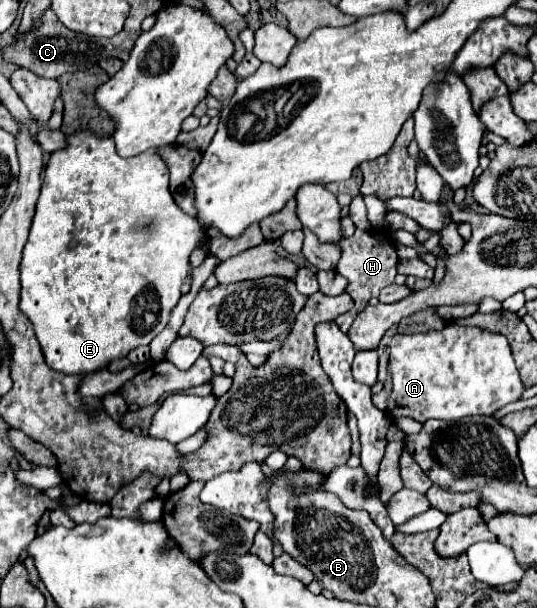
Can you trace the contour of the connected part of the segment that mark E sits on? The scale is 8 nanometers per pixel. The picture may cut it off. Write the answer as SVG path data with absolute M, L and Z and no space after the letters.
M79 133L77 137L69 137L69 147L59 149L57 153L51 155L47 167L45 167L45 177L43 177L43 187L41 195L37 201L37 211L31 223L31 233L27 239L27 245L23 249L23 259L21 259L21 303L19 309L29 317L35 329L35 337L41 343L45 361L51 369L69 373L69 375L87 375L95 373L101 369L107 369L109 363L115 359L123 359L129 355L139 345L149 345L155 335L163 331L163 327L169 321L169 311L175 307L175 303L181 297L181 285L189 275L189 255L191 251L201 245L205 239L205 233L201 233L197 221L183 213L177 203L173 201L169 193L169 171L167 165L161 161L157 151L147 151L137 157L119 157L115 151L113 139L101 139L93 137L93 133Z

